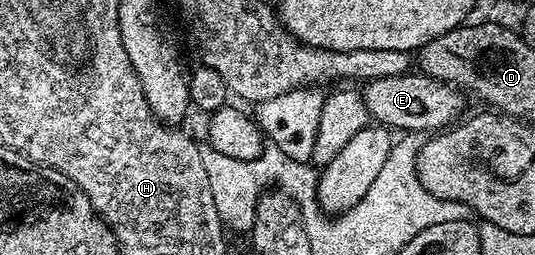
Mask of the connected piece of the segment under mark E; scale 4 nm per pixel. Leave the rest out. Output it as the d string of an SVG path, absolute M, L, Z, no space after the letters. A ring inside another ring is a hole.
M422 73L373 79L361 92L370 116L378 124L386 125L396 132L399 130L399 133L438 133L450 128L460 118L458 115L463 111L463 99L465 100L464 92L452 83Z

